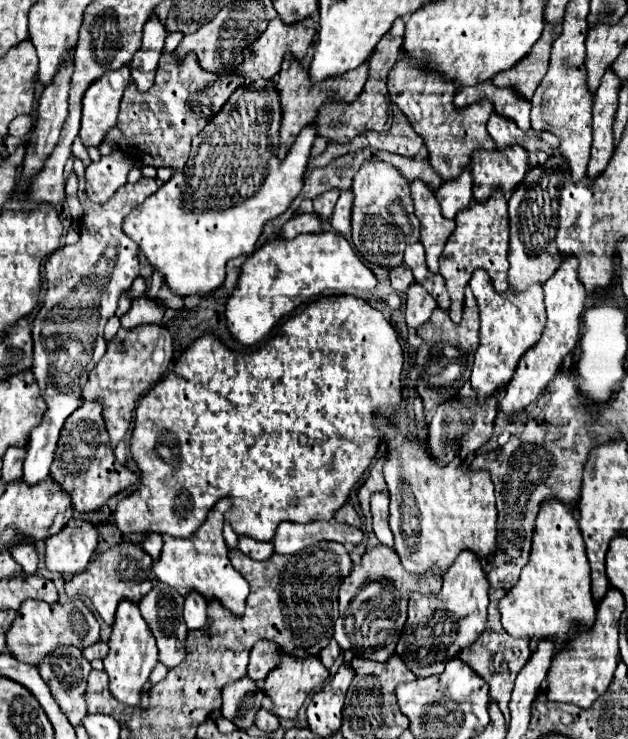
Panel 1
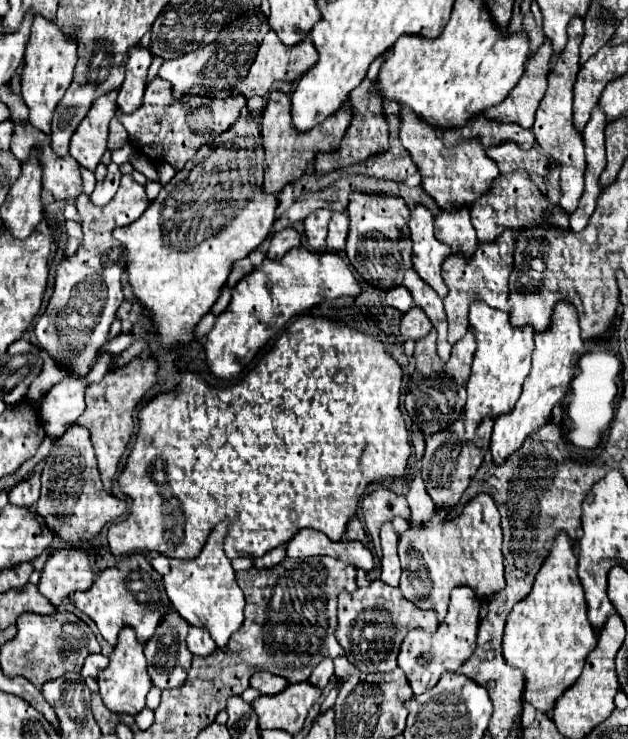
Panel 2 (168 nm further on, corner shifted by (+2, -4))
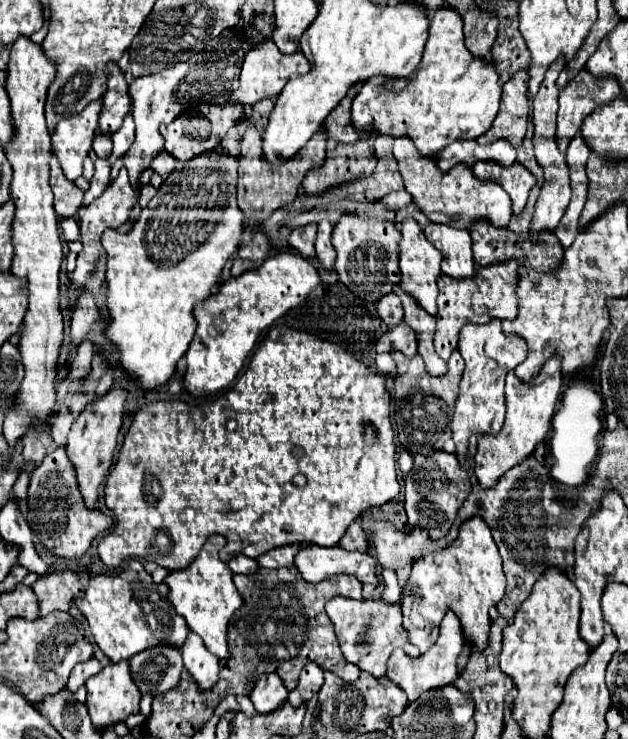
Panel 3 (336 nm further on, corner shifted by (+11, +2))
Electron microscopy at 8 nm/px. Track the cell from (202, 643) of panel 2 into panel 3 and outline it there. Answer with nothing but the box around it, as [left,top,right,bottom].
[181,631,219,689]

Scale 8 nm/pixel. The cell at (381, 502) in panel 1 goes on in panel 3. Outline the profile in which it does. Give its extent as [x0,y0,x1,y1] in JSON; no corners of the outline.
[381,569,401,601]

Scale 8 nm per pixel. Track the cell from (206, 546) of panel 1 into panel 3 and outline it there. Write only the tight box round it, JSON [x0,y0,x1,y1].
[165,541,243,659]

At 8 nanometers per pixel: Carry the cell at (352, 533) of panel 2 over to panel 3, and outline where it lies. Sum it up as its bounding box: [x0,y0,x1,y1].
[339,521,369,551]

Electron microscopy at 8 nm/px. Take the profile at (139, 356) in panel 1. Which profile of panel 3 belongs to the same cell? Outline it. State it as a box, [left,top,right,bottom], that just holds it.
[67,387,127,509]

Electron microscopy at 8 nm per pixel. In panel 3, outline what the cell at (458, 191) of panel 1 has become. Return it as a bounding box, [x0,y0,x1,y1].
[425,223,475,277]

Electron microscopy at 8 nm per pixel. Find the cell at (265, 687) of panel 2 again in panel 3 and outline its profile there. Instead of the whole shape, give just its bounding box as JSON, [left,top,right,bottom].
[249,673,289,713]

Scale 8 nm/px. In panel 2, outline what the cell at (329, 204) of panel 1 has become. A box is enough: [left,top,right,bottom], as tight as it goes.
[304,209,332,251]

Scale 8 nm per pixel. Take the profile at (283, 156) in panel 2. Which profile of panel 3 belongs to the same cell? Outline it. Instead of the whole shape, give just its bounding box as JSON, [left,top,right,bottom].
[237,125,327,215]

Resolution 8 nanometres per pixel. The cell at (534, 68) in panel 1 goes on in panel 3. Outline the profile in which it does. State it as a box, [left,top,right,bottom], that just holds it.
[479,69,529,147]

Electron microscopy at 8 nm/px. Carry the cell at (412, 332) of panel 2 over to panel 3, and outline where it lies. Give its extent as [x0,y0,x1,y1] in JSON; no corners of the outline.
[377,321,417,357]

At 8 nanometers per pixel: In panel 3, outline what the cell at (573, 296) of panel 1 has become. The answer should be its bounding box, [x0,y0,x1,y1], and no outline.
[475,357,563,487]

